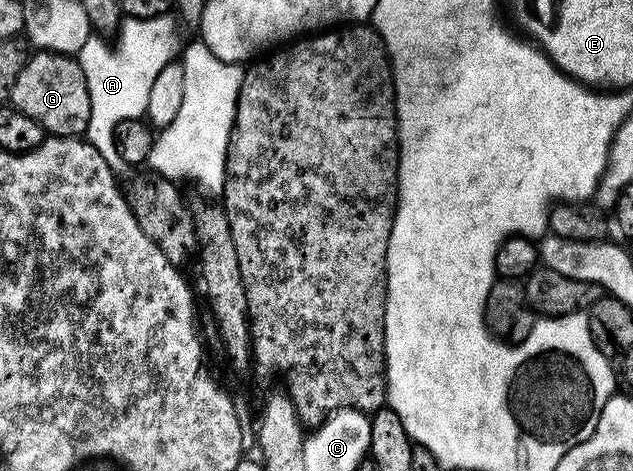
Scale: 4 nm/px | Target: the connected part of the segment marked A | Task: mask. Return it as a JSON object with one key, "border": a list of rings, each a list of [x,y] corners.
{"border":[[[125,16],[119,25],[118,43],[112,49],[106,45],[101,36],[88,38],[80,50],[77,59],[86,76],[87,88],[90,91],[91,117],[86,138],[101,153],[103,159],[120,173],[126,164],[118,156],[114,132],[124,120],[139,118],[134,111],[134,103],[140,103],[140,81],[146,79],[146,25],[144,20]]]}

